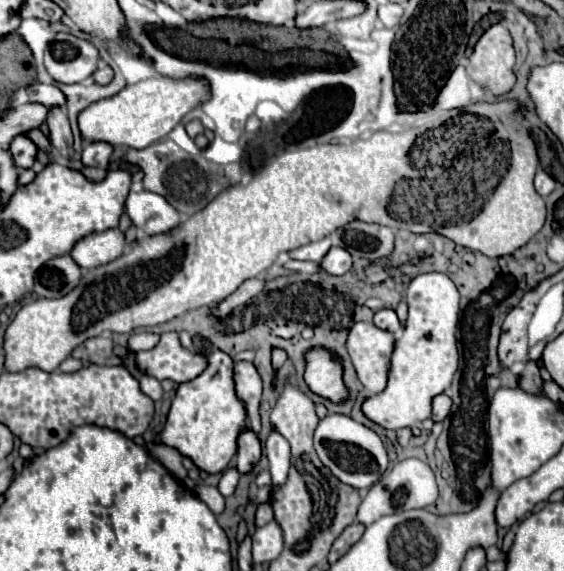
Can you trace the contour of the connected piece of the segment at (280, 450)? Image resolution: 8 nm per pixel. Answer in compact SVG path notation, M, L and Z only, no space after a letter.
M272 430L266 440L266 454L270 460L272 486L284 486L290 470L290 444L278 430Z

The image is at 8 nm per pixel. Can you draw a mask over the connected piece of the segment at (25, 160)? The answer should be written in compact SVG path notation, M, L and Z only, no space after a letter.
M20 134L12 140L10 152L12 152L12 158L14 158L18 168L32 168L34 160L36 160L36 154L38 154L38 148L28 136Z

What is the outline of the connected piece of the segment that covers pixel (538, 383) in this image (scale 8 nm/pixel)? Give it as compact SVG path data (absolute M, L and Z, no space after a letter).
M528 362L524 376L520 378L520 388L530 392L530 394L542 394L542 378L540 378L540 368L536 362Z

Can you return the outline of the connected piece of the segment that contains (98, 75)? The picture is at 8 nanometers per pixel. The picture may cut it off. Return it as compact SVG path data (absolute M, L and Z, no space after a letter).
M100 60L98 62L98 70L94 72L94 76L92 76L98 84L110 84L112 82L112 78L114 78L114 70L104 62L104 60Z

